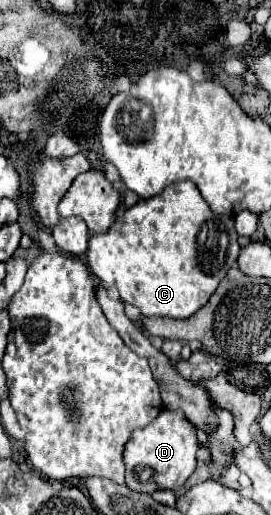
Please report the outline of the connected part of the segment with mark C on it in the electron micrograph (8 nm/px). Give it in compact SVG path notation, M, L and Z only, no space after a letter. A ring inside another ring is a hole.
M174 182L162 194L140 200L124 214L116 216L116 222L106 234L92 234L88 240L88 266L100 278L100 284L114 286L120 300L136 306L144 316L168 316L168 318L188 318L214 294L222 276L226 276L230 264L238 258L238 234L234 230L232 216L214 214L204 198L200 196L194 182Z

